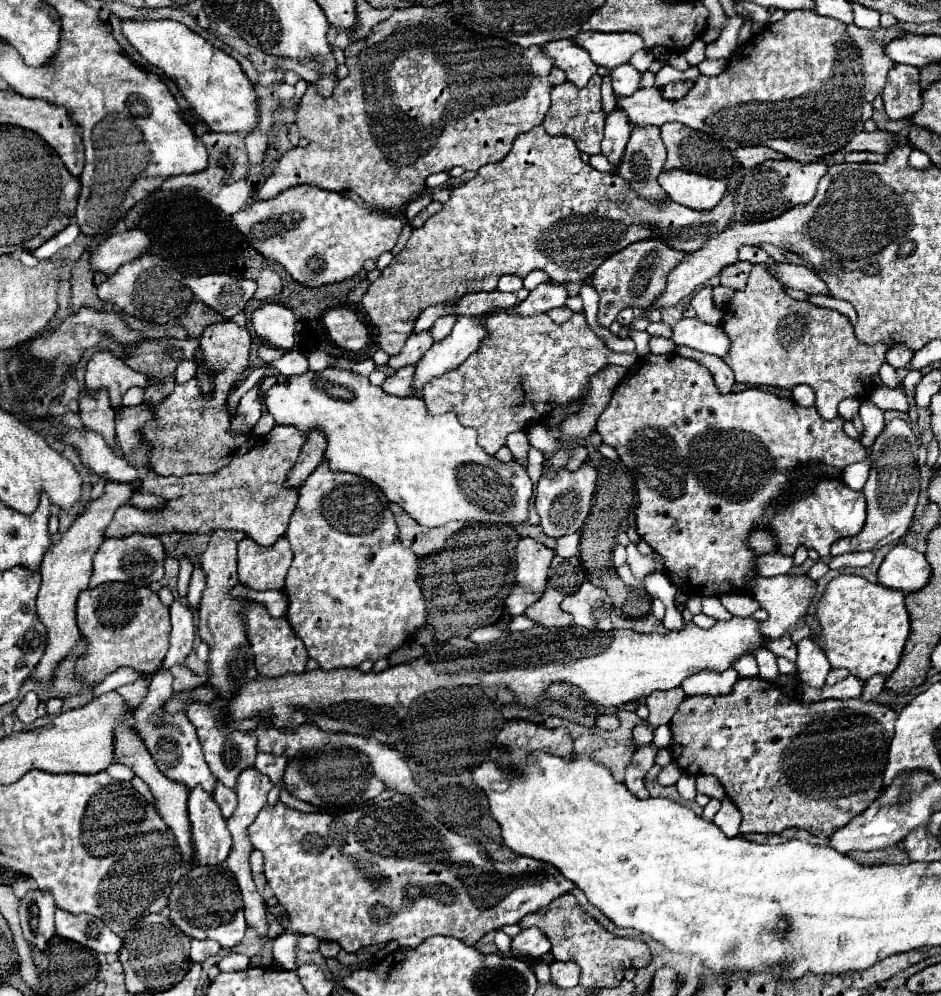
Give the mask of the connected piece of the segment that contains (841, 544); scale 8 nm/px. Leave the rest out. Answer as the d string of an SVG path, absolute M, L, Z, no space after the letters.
M893 419L883 433L875 439L871 447L871 473L867 485L863 487L867 499L867 519L863 529L853 537L841 537L831 545L831 555L843 555L851 551L877 551L885 545L895 545L913 521L917 497L921 491L919 465L917 465L919 445L911 431L911 425L903 419Z

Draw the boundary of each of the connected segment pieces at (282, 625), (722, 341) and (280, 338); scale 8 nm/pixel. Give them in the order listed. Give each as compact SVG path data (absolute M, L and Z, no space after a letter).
M247 601L241 607L239 615L243 617L243 623L247 625L247 639L251 643L253 661L255 661L255 667L261 679L283 677L289 673L305 673L305 665L309 661L307 649L303 641L293 633L287 617L271 617L267 607L257 601Z
M681 319L673 327L671 339L675 345L687 345L701 353L709 353L717 357L725 357L731 349L731 341L721 327L707 325L699 319Z
M265 303L255 309L251 327L259 335L259 339L269 341L277 349L289 351L295 345L297 319L293 312L283 305Z

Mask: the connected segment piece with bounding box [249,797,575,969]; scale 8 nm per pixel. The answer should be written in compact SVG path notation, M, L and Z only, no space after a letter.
M395 797L337 817L329 813L301 813L285 807L281 801L275 805L267 803L249 825L249 841L263 853L263 875L289 913L289 931L273 943L273 959L285 969L295 969L297 935L337 941L349 953L387 941L413 947L431 935L449 935L465 945L475 945L487 931L519 923L525 915L545 909L555 897L575 887L559 869L533 857L521 857L513 863L491 861L479 841L453 833L413 801Z

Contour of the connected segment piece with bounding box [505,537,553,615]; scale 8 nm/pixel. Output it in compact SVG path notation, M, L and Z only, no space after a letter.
M525 537L517 545L517 577L515 577L515 589L505 600L507 615L521 615L527 605L537 601L541 597L541 591L547 583L547 571L553 559L553 551L533 541L531 537Z

